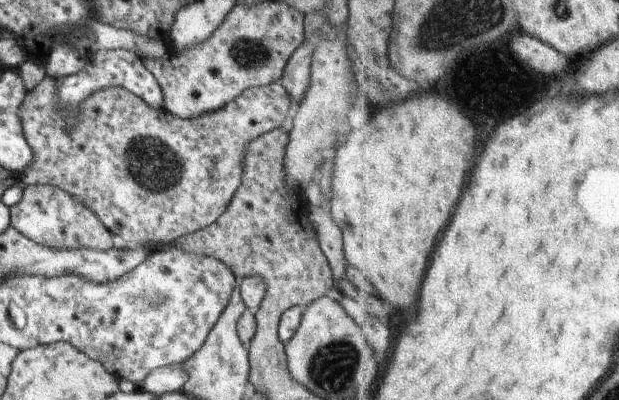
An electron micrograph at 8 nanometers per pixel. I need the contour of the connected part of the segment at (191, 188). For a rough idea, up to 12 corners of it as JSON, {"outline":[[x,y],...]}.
{"outline":[[46,75],[19,107],[24,186],[81,199],[129,248],[227,210],[286,125],[281,81],[196,119]]}

